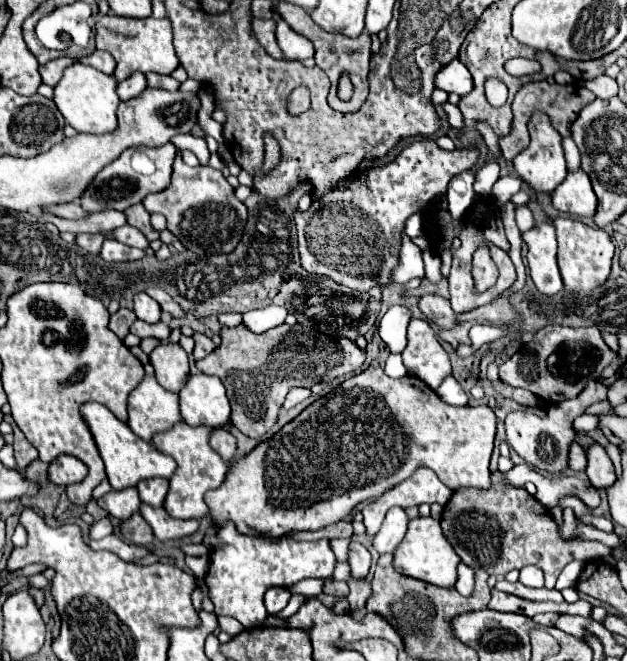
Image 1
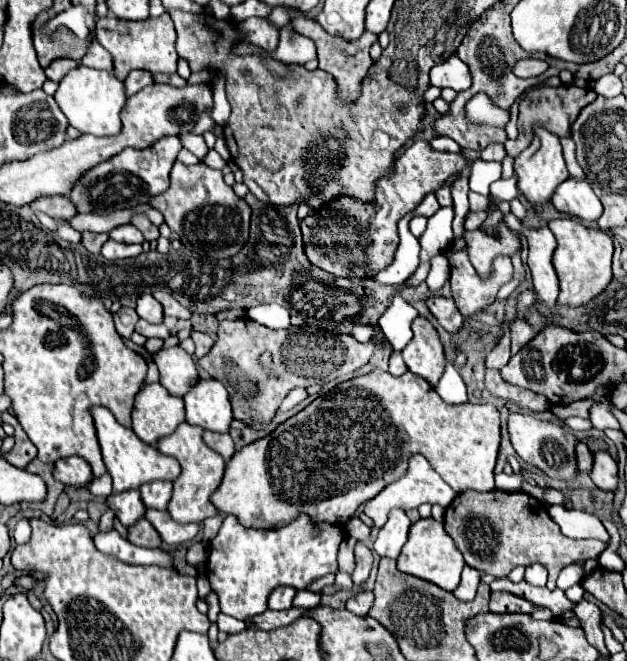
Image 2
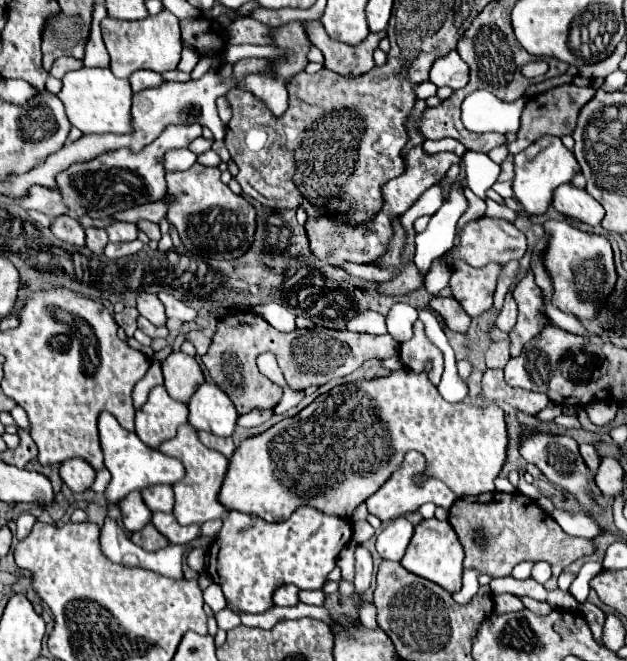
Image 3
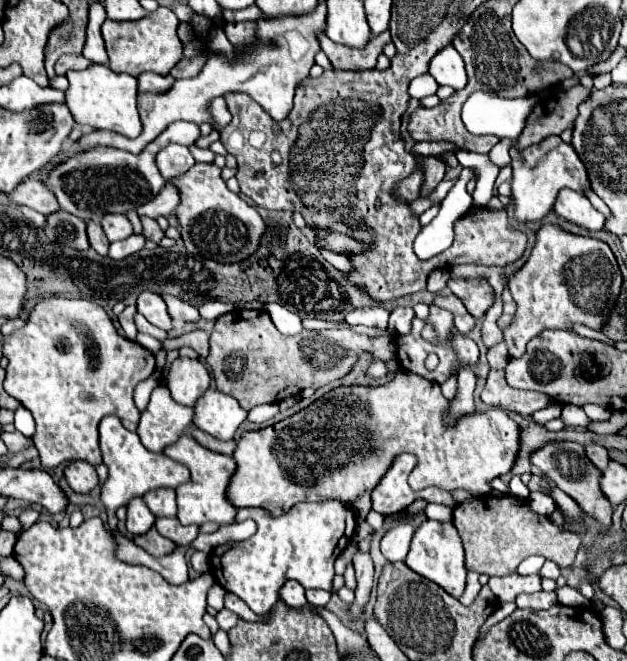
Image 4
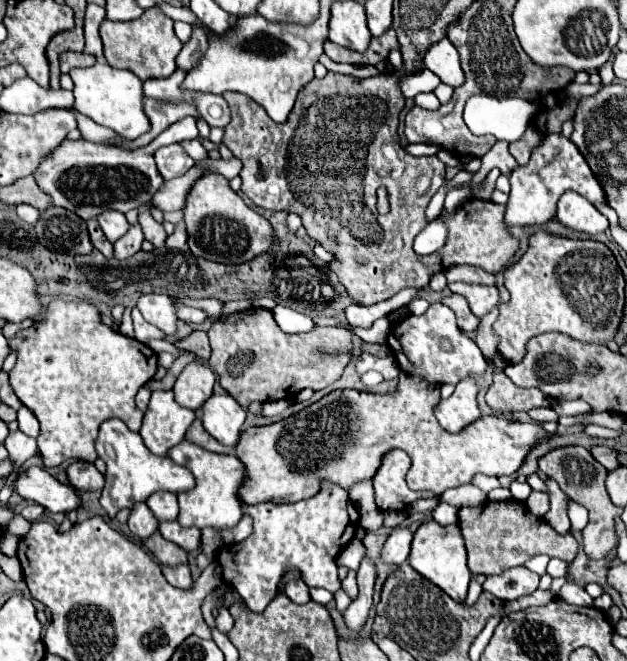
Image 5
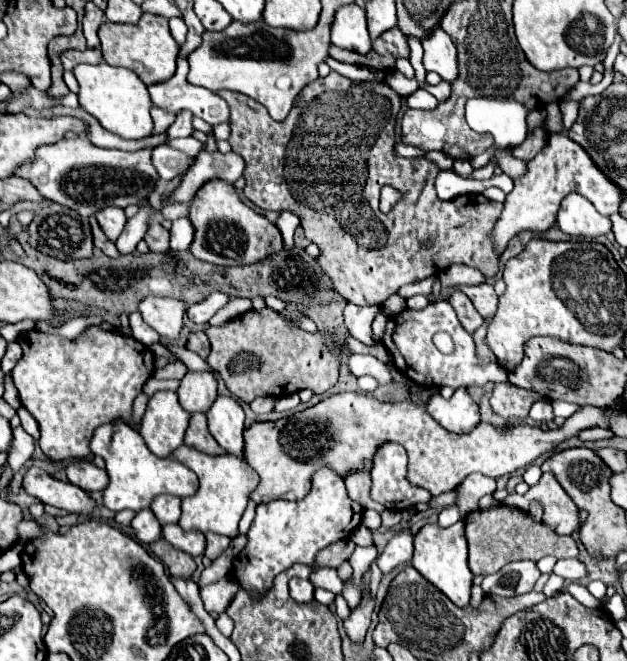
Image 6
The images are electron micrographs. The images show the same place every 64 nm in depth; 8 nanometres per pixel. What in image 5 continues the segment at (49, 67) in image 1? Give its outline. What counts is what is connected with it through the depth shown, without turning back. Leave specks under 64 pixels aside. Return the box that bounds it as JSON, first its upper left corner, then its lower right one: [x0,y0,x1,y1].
[60,52,96,72]

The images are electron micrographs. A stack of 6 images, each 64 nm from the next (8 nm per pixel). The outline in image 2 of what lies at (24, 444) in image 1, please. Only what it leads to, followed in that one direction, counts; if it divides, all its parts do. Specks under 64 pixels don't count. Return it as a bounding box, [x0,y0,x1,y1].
[1,411,36,468]

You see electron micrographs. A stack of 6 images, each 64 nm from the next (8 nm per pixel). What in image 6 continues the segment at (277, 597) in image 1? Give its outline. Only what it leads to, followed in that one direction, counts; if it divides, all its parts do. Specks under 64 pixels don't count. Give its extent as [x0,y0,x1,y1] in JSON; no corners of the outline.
[290,578,314,602]

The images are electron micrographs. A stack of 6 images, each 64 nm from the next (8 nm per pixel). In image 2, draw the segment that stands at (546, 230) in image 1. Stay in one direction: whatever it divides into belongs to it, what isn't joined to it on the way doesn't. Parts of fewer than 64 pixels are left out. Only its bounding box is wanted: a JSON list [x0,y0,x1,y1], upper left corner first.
[504,212,558,313]

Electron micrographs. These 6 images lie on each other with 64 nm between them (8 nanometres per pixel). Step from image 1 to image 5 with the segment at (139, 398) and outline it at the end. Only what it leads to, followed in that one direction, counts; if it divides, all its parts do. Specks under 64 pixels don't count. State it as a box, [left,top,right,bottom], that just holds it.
[140,392,196,456]

